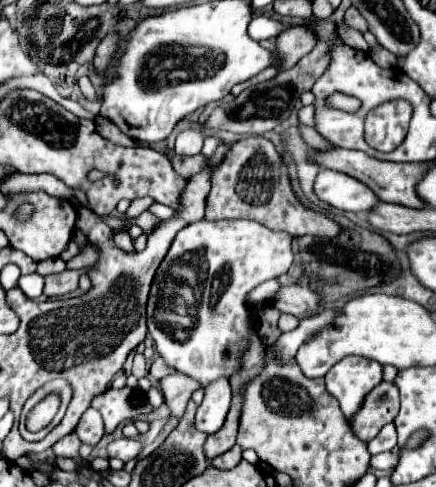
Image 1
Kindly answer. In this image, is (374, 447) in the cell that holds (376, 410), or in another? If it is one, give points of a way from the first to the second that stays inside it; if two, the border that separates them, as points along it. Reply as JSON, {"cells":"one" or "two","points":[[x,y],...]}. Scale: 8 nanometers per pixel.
{"cells":"two","points":[[367,442],[374,439],[374,437],[377,437],[378,433],[380,433],[380,431],[387,424],[393,423]]}

